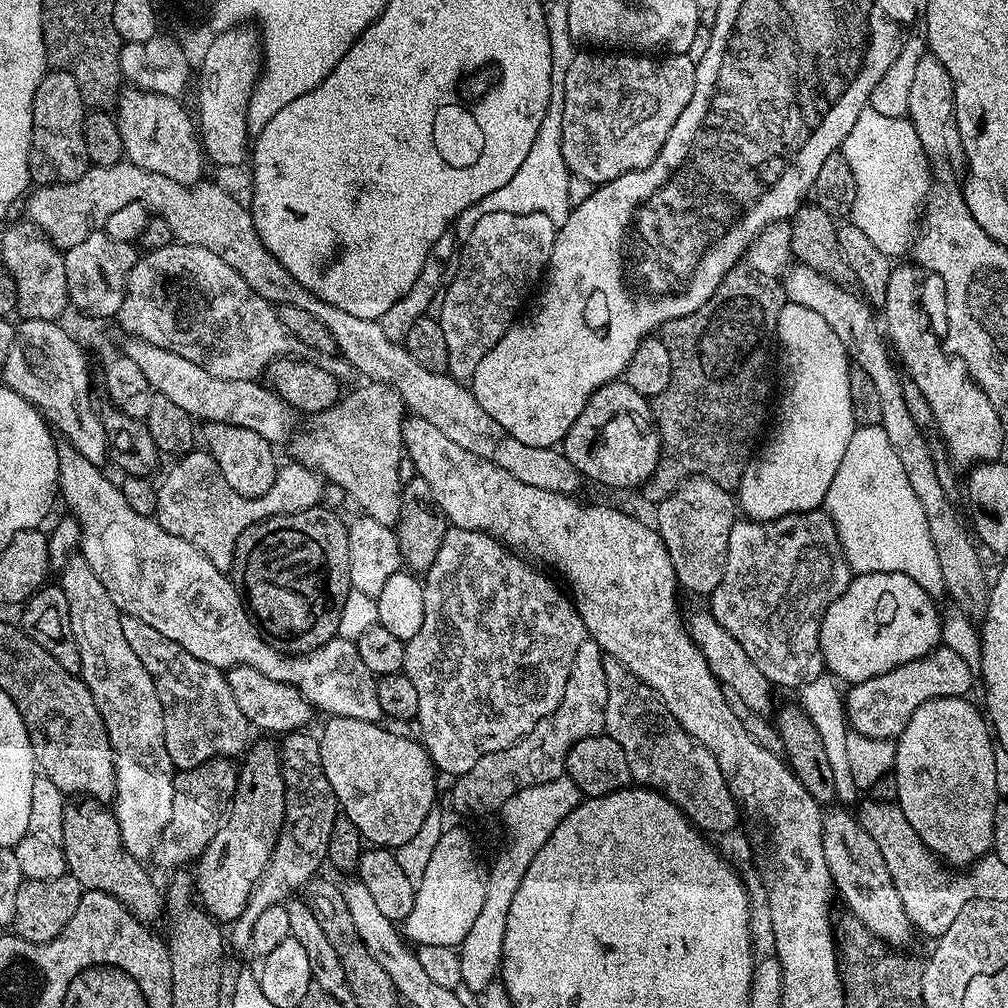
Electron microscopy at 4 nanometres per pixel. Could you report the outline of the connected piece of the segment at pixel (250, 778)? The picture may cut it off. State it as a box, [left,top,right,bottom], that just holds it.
[194,739,286,922]

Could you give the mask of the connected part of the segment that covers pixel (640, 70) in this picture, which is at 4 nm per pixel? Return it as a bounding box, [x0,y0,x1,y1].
[560,50,696,186]

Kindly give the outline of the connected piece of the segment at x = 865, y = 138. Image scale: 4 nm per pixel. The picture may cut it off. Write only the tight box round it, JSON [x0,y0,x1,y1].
[842,107,934,258]

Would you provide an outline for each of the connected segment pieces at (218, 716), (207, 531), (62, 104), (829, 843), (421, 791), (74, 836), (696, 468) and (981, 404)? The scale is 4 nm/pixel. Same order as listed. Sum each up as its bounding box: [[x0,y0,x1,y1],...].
[[121,615,250,770],[154,450,326,572],[28,70,90,186],[822,812,914,946],[318,716,438,850],[62,798,166,922],[642,262,786,505],[882,263,1005,470]]

